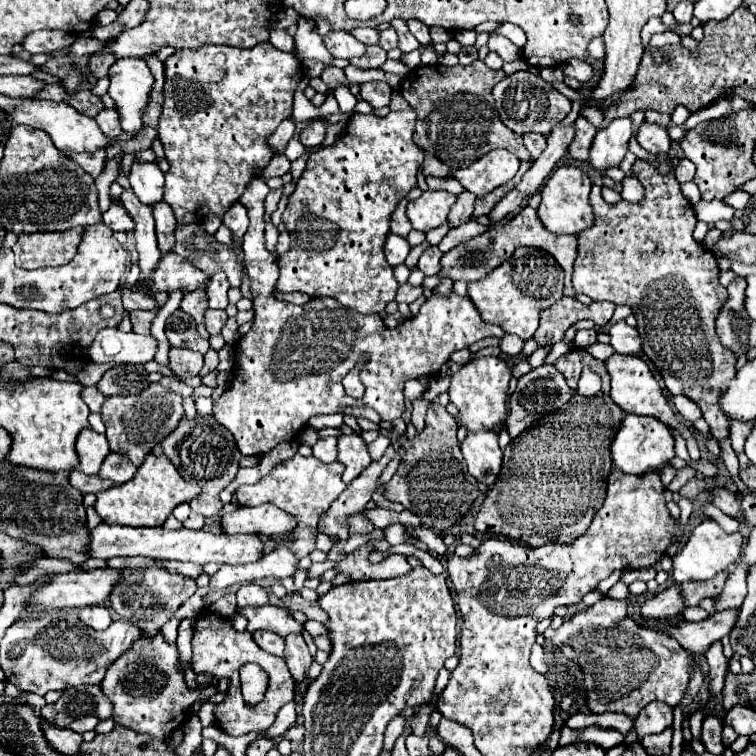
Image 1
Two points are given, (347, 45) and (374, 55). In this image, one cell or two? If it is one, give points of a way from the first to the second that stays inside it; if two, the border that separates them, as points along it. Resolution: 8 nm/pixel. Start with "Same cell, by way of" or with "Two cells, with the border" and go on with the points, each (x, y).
Two cells, with the border (350, 61), (351, 59), (363, 56), (366, 46)

